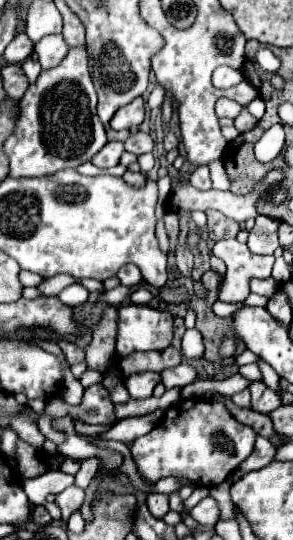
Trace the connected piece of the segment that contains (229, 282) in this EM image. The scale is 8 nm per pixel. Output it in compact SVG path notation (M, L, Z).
M236 238L224 240L230 246L236 246L236 264L230 260L230 268L224 276L224 282L218 292L218 300L230 304L242 304L250 294L250 280L252 278L270 278L274 256L258 256L248 250L246 244L240 244Z

